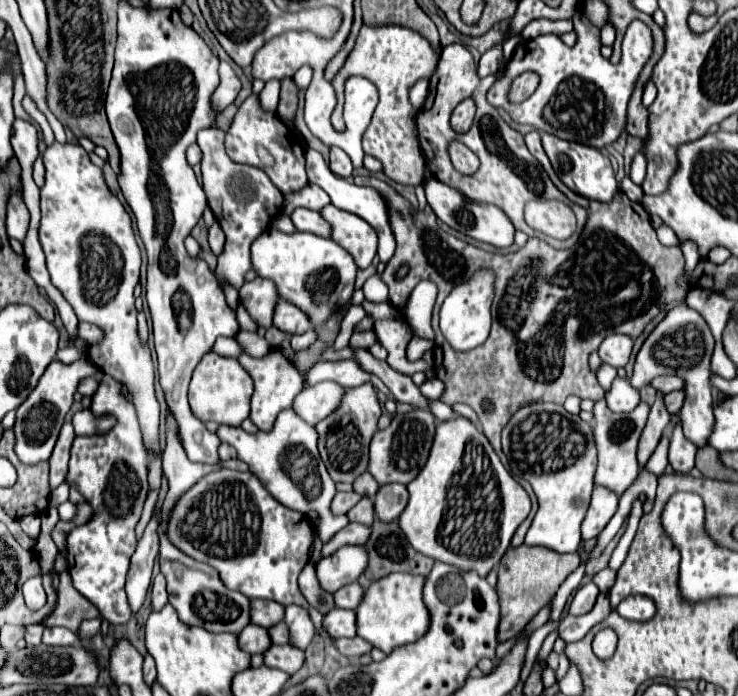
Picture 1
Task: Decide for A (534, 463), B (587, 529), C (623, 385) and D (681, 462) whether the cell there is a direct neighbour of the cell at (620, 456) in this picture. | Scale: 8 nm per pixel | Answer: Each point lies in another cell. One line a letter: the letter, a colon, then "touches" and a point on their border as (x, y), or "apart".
A: touches (596, 452)
B: touches (608, 489)
C: touches (618, 412)
D: apart

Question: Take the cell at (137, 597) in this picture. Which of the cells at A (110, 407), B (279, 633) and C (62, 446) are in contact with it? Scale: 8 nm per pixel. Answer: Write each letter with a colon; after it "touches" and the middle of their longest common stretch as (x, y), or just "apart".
A: touches (126, 592)
B: apart
C: apart

